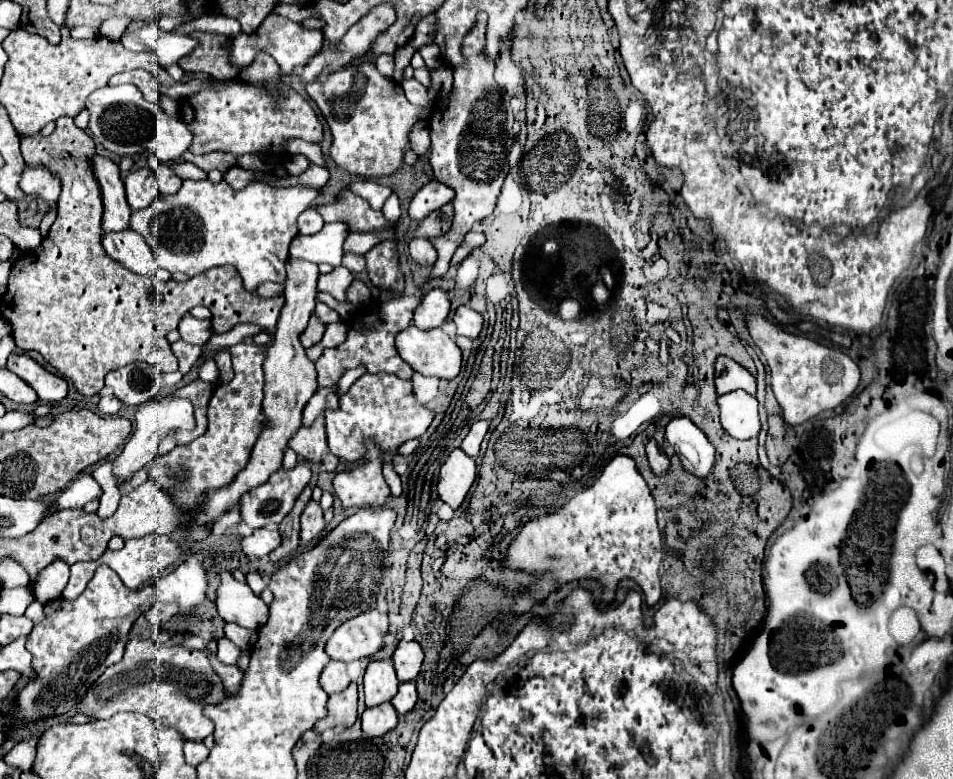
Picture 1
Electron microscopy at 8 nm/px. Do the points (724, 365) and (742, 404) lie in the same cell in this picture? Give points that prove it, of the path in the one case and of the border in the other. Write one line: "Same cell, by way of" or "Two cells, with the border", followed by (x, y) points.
Two cells, with the border (718, 396), (727, 393), (732, 393), (736, 390), (743, 390), (746, 391), (749, 395), (756, 396)

